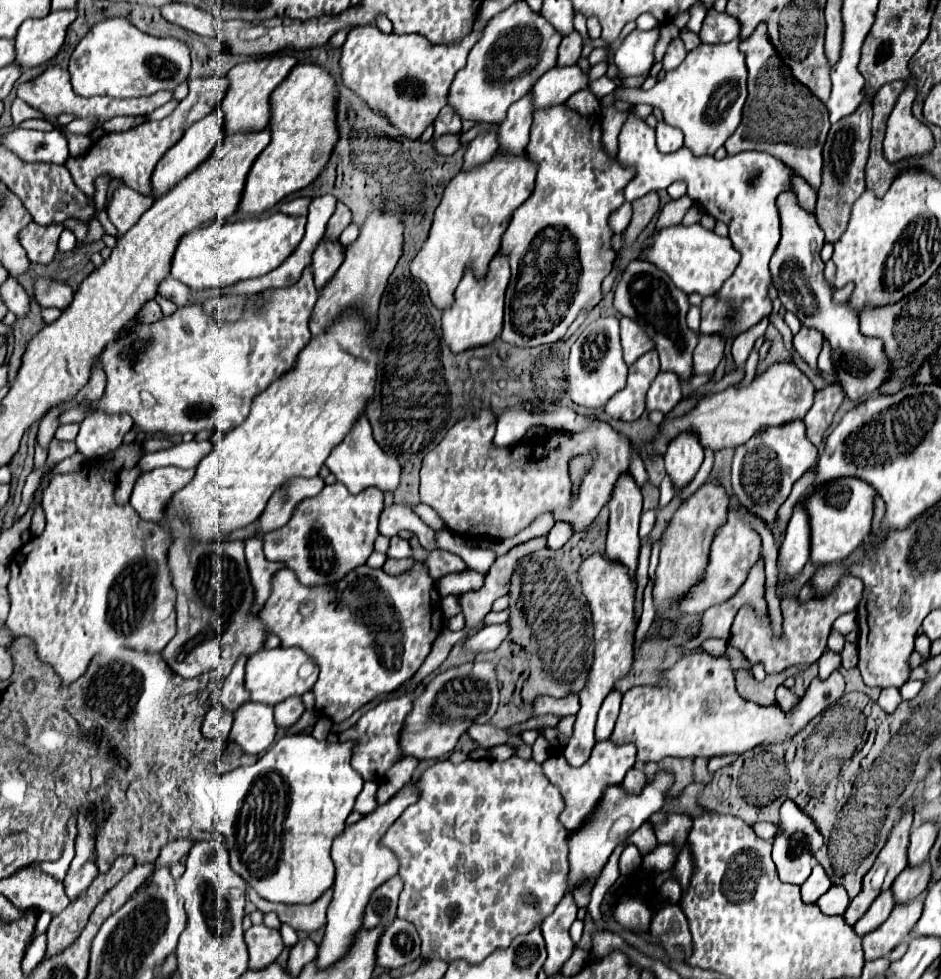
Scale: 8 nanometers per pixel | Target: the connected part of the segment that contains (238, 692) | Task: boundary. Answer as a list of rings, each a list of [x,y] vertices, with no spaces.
[[[240,655],[238,661],[234,663],[230,675],[226,677],[222,690],[219,692],[222,705],[230,711],[234,711],[236,705],[242,705],[244,701],[250,701],[250,695],[244,689],[244,665],[246,665],[246,657]]]

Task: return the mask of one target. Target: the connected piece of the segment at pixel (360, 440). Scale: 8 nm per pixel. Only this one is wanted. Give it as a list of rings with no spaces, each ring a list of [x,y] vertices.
[[[362,413],[354,421],[354,425],[352,425],[350,433],[344,437],[344,441],[338,447],[332,449],[330,457],[326,459],[326,467],[352,493],[358,493],[358,491],[362,491],[366,487],[372,487],[372,485],[378,487],[378,489],[382,489],[382,491],[394,491],[398,487],[398,483],[400,483],[400,463],[394,457],[388,457],[378,447],[378,443],[372,437],[372,427],[368,423],[366,413]]]

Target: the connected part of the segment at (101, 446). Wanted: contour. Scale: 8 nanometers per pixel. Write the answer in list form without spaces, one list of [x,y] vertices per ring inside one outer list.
[[[92,413],[80,423],[80,433],[76,437],[76,447],[86,457],[100,457],[114,451],[124,435],[132,429],[132,419],[128,415],[108,417],[104,413]]]

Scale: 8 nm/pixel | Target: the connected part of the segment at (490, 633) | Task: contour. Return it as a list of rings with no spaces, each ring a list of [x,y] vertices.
[[[502,623],[502,625],[486,625],[478,633],[470,635],[466,639],[464,649],[474,651],[474,653],[492,651],[492,649],[496,649],[500,645],[500,641],[504,641],[506,635],[508,635],[508,625],[506,623]]]

